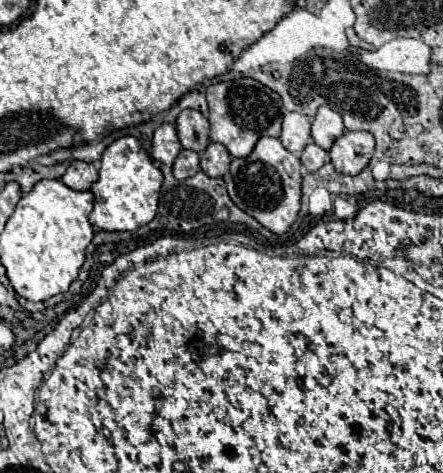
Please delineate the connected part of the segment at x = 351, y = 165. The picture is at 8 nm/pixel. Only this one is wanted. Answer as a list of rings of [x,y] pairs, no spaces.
[[[346,132],[330,148],[330,160],[340,174],[360,174],[374,152],[374,136],[370,132]]]

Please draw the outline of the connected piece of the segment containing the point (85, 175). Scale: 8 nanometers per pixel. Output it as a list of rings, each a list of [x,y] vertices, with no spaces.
[[[74,160],[66,174],[62,176],[62,182],[72,188],[72,190],[90,190],[90,186],[98,180],[98,170],[94,168],[94,164],[86,164],[80,160]]]

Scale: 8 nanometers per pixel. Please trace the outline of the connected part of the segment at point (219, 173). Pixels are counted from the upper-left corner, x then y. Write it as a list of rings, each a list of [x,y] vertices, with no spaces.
[[[210,142],[208,148],[200,154],[200,168],[210,178],[222,178],[228,172],[230,154],[222,144]]]

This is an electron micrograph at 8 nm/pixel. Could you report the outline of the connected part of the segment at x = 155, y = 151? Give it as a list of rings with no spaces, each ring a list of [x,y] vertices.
[[[160,124],[154,130],[154,138],[152,138],[152,152],[150,152],[152,158],[166,166],[172,166],[172,162],[176,160],[180,150],[182,150],[182,146],[178,144],[174,124]]]

